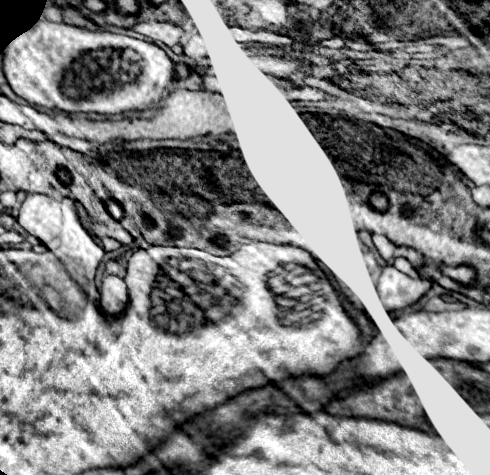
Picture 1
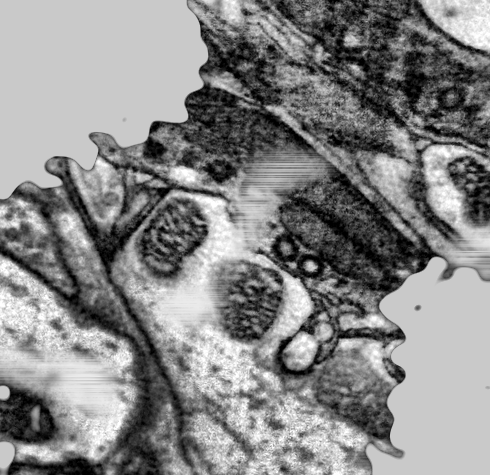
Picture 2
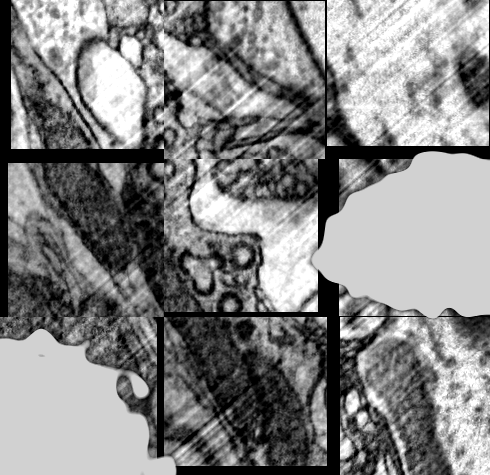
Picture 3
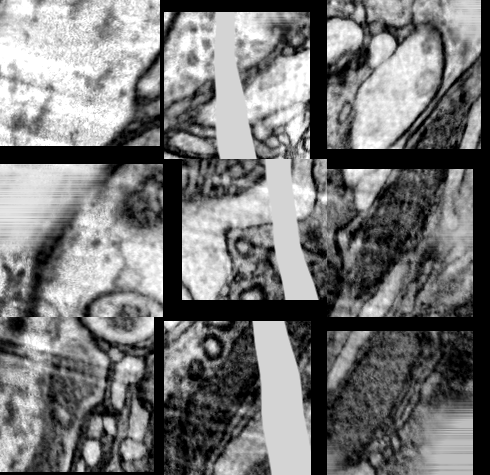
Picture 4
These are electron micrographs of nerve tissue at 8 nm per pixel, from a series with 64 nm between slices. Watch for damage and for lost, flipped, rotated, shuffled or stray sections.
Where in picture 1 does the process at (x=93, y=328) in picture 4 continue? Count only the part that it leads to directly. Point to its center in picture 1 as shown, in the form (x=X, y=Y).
(x=112, y=296)

